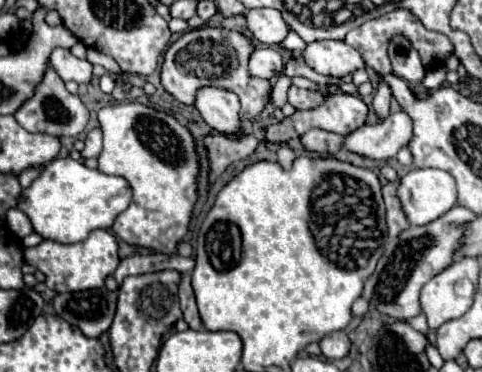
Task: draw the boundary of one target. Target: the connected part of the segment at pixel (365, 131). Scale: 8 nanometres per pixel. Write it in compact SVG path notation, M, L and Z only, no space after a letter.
M405 111L391 113L383 123L363 125L345 137L345 149L369 159L391 159L413 137L413 123Z

